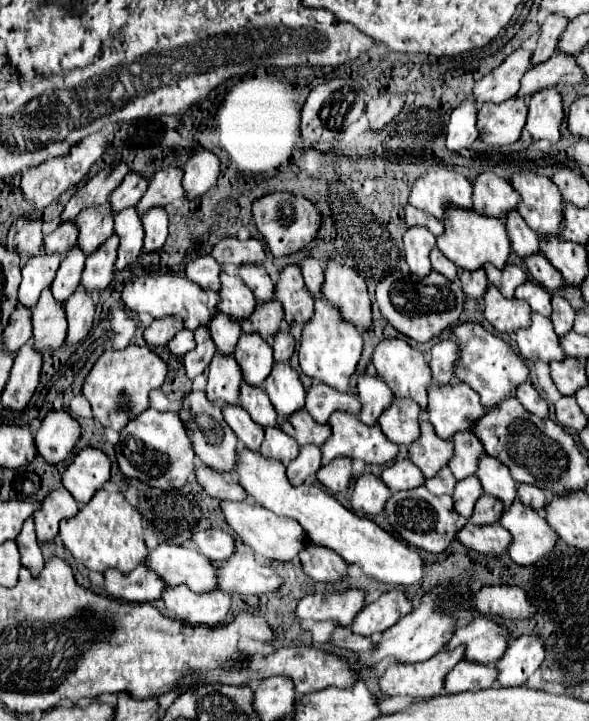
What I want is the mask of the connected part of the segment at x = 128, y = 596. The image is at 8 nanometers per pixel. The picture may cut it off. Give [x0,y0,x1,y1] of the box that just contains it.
[104,565,166,603]

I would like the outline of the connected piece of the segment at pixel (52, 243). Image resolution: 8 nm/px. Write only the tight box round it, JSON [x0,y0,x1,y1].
[44,221,76,255]

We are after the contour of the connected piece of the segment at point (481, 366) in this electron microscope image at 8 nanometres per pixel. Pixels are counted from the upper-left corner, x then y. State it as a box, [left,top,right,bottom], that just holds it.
[452,323,528,409]

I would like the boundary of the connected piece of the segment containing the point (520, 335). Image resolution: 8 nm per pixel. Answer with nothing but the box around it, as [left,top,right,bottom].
[516,313,566,363]

